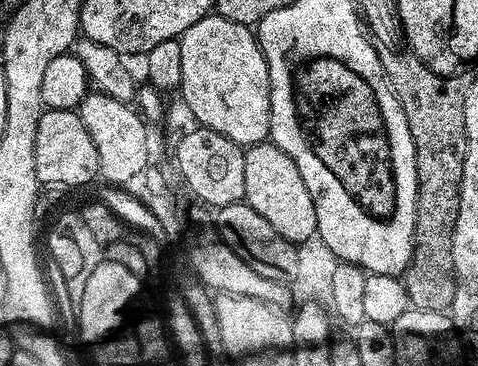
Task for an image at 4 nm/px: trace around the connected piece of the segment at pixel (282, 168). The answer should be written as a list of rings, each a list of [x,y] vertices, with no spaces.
[[[266,139],[258,145],[250,145],[245,149],[243,159],[243,191],[244,202],[251,206],[283,239],[300,246],[301,241],[314,240],[317,237],[317,220],[315,219],[315,203],[311,199],[311,191],[307,191],[307,183],[303,183],[303,175],[299,175],[299,167],[295,167],[295,159],[287,155],[272,141]]]

